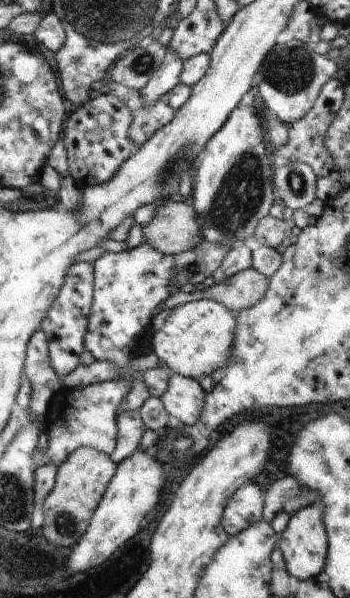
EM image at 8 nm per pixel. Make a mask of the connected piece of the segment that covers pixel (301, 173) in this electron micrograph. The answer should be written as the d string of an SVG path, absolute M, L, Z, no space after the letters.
M288 162L276 169L273 177L274 197L283 201L288 209L303 209L317 198L317 181L314 170L302 162Z

